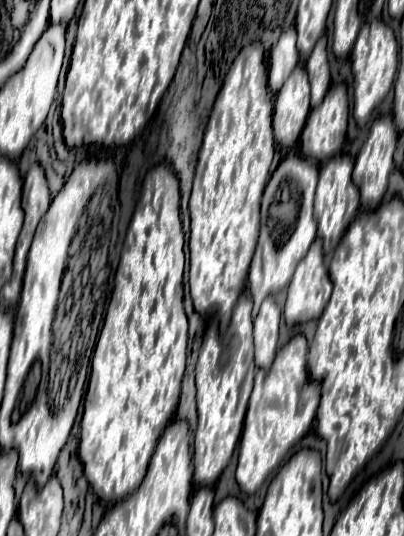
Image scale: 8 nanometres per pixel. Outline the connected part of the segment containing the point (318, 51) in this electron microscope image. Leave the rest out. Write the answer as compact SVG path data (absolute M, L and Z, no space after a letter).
M321 35L319 41L315 43L307 63L305 63L309 83L311 83L311 107L319 105L323 99L323 93L327 93L327 85L331 83L329 79L329 63L327 63L327 37Z

